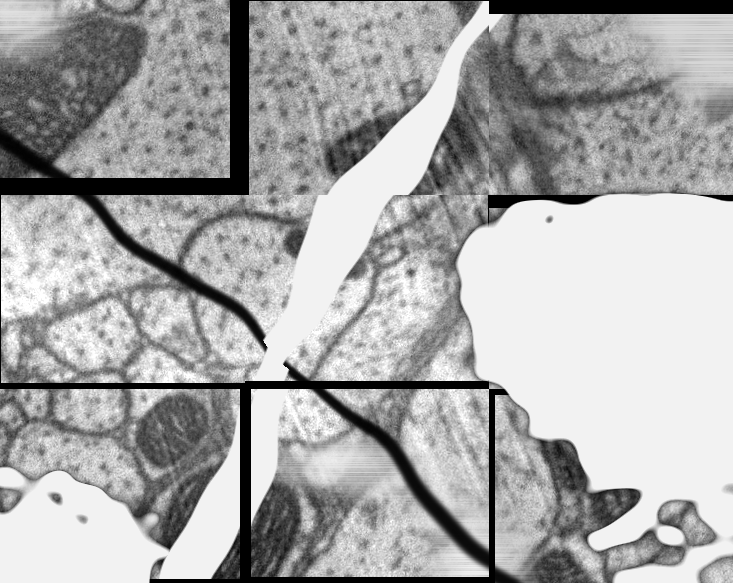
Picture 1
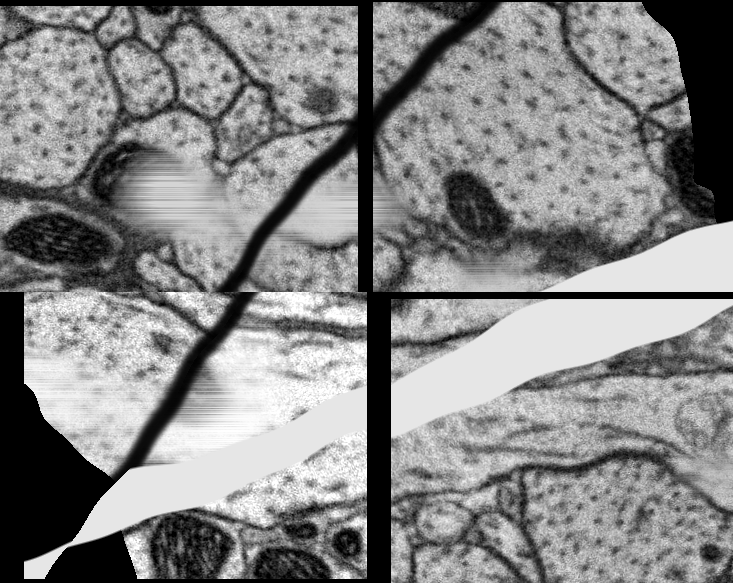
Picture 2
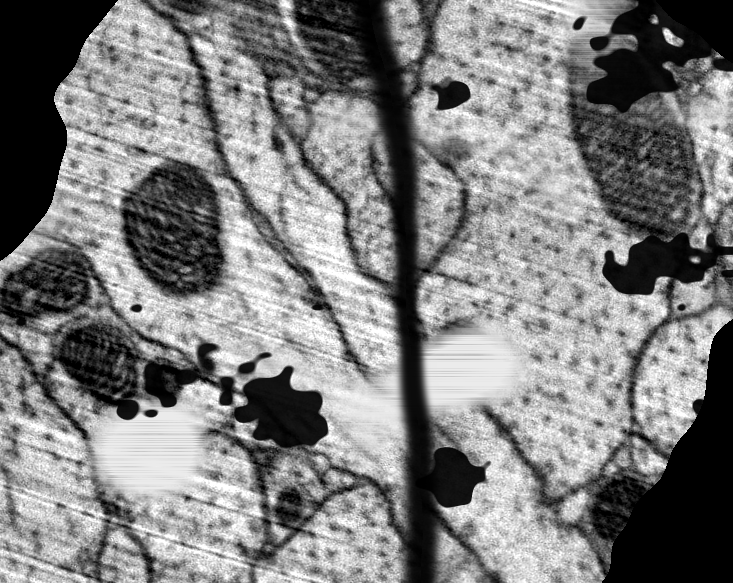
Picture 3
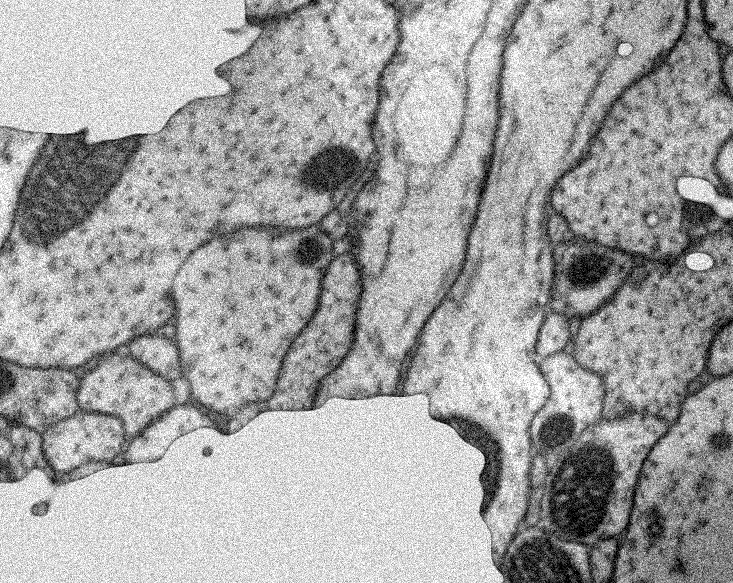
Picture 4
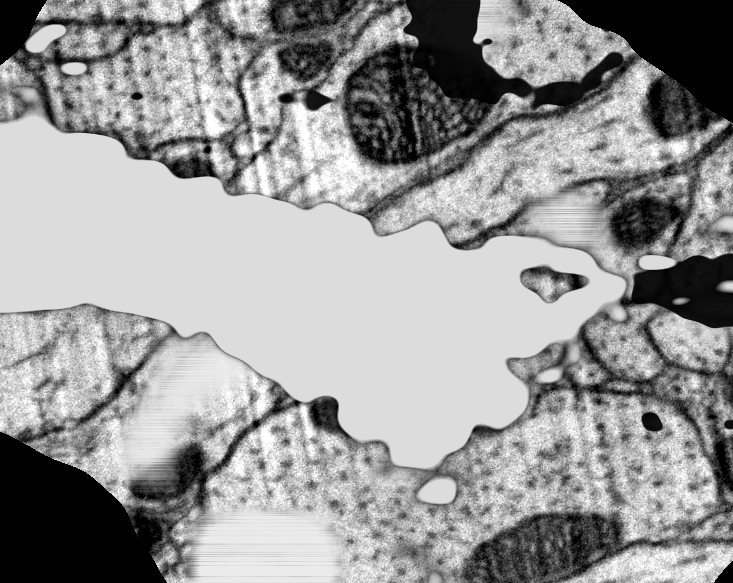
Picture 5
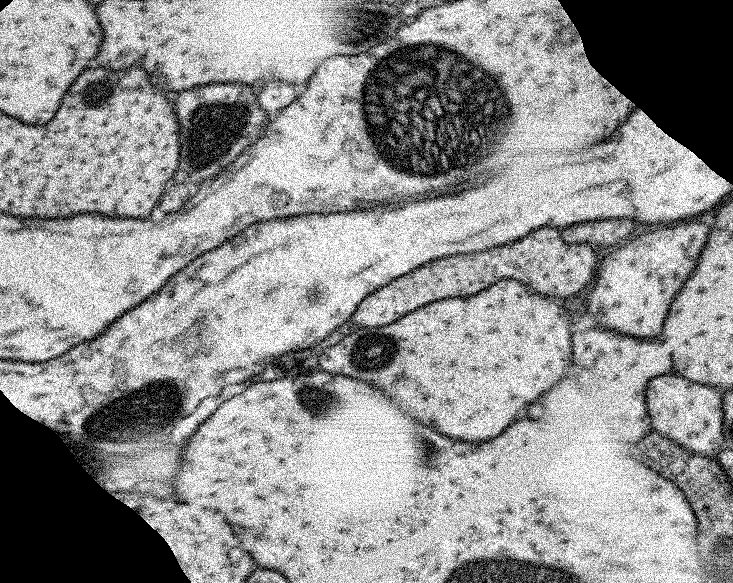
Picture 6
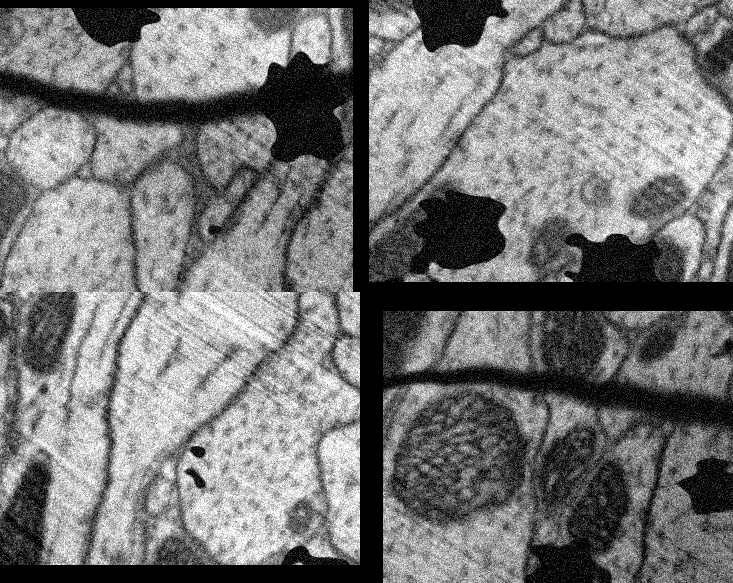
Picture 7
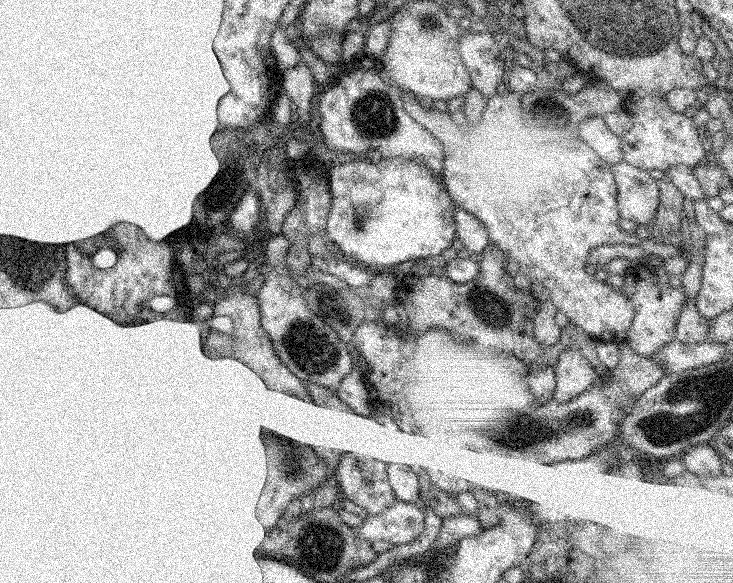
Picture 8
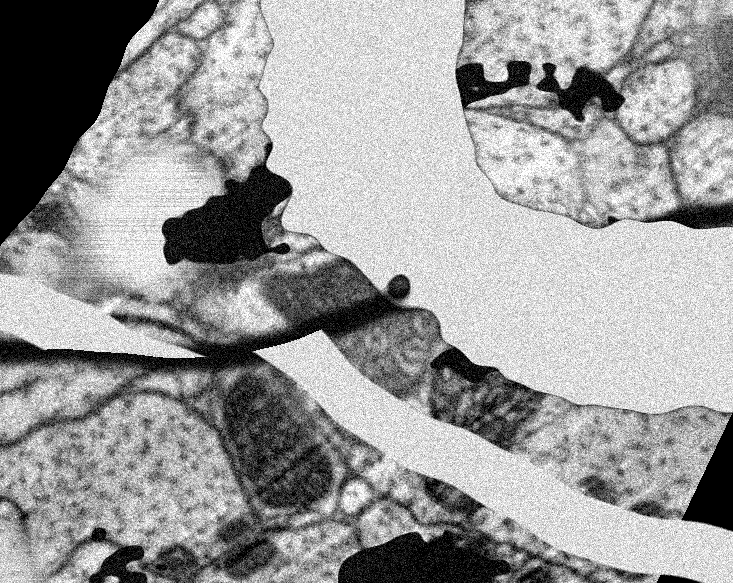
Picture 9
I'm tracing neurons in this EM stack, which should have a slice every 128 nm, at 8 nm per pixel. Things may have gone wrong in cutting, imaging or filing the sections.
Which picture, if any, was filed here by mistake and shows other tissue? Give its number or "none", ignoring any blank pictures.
8

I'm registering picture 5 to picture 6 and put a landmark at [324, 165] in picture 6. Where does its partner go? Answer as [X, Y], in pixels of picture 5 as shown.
[316, 192]

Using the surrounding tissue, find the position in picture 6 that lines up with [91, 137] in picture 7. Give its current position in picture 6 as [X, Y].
[660, 386]

